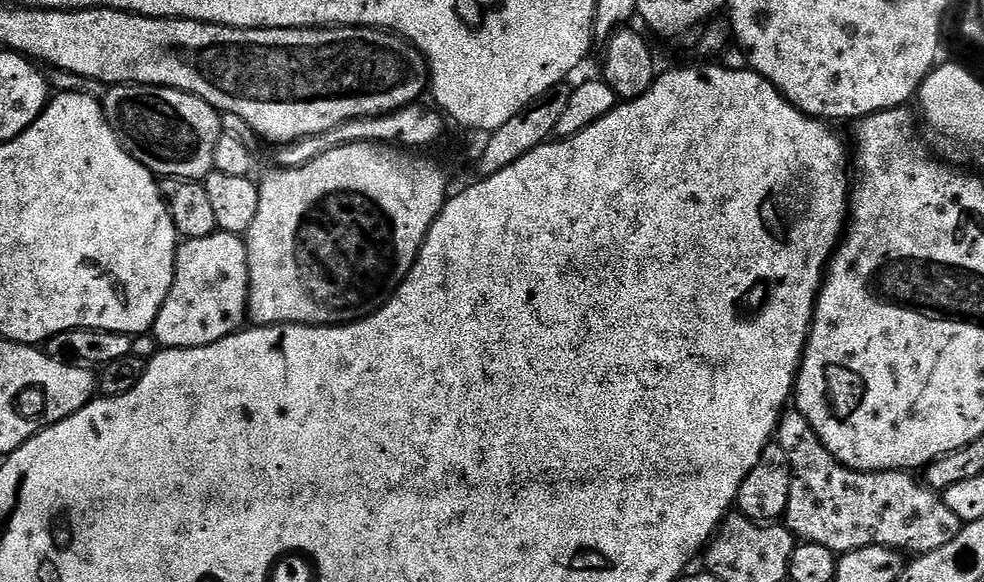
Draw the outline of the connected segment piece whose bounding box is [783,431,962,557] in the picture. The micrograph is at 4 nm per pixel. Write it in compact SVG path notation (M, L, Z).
M807 431L804 432L793 434L792 441L788 444L789 452L786 452L786 463L792 473L792 481L790 482L790 502L788 503L788 508L784 511L783 519L786 521L788 531L796 537L797 541L824 546L835 554L862 550L866 546L882 546L883 548L895 548L901 554L912 552L911 555L917 557L925 556L928 552L938 550L938 546L946 546L946 542L950 542L950 538L954 538L960 532L962 525L958 517L946 506L944 500L937 493L933 492L931 488L925 486L921 481L920 485L912 477L915 475L909 474L904 470L899 472L857 472L856 469L847 468L845 464L840 464L836 461L825 448L818 446L817 441Z

